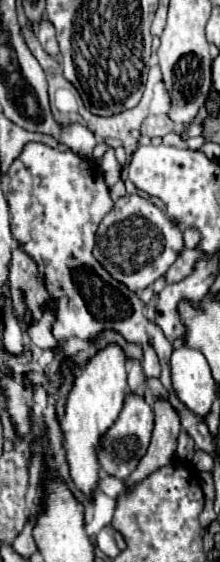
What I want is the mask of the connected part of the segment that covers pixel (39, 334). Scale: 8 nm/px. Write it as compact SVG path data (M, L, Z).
M44 313L42 319L40 319L40 323L32 325L28 329L28 335L30 335L30 339L32 339L34 345L38 345L42 349L50 349L50 347L56 345L56 339L52 335L52 321L54 321L52 313Z

